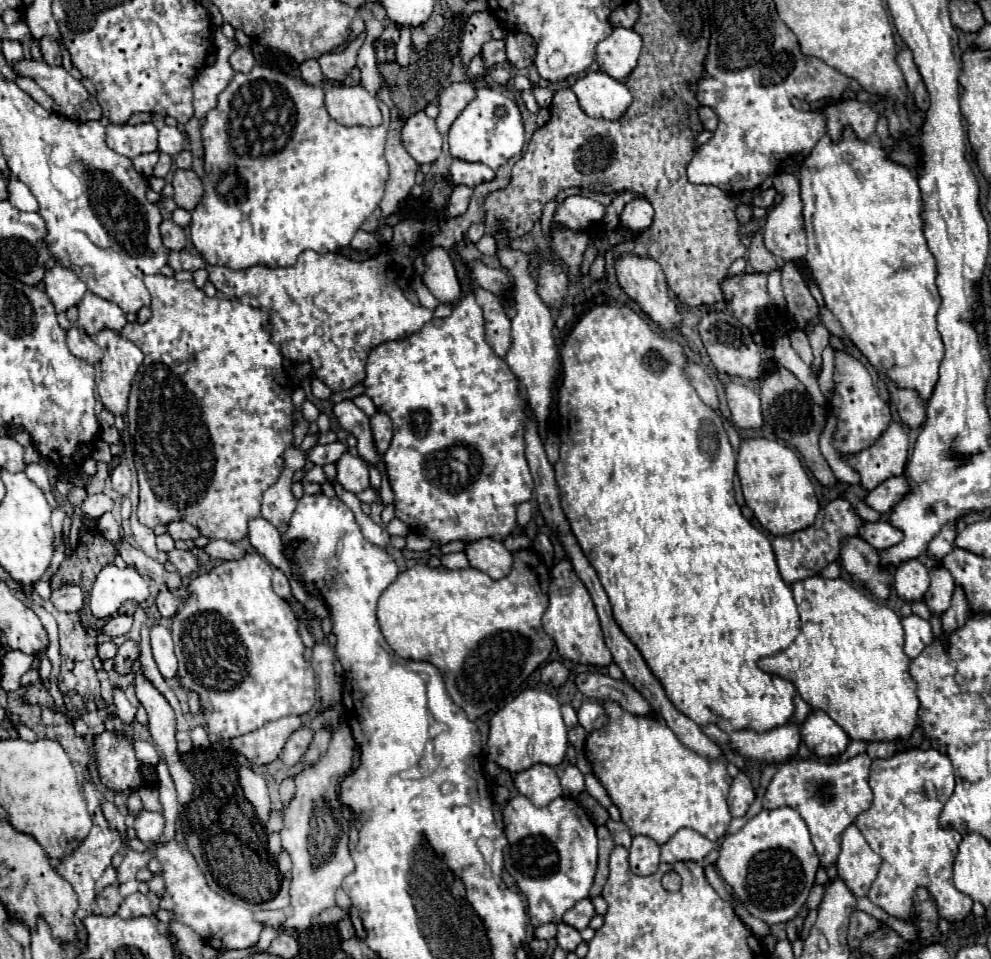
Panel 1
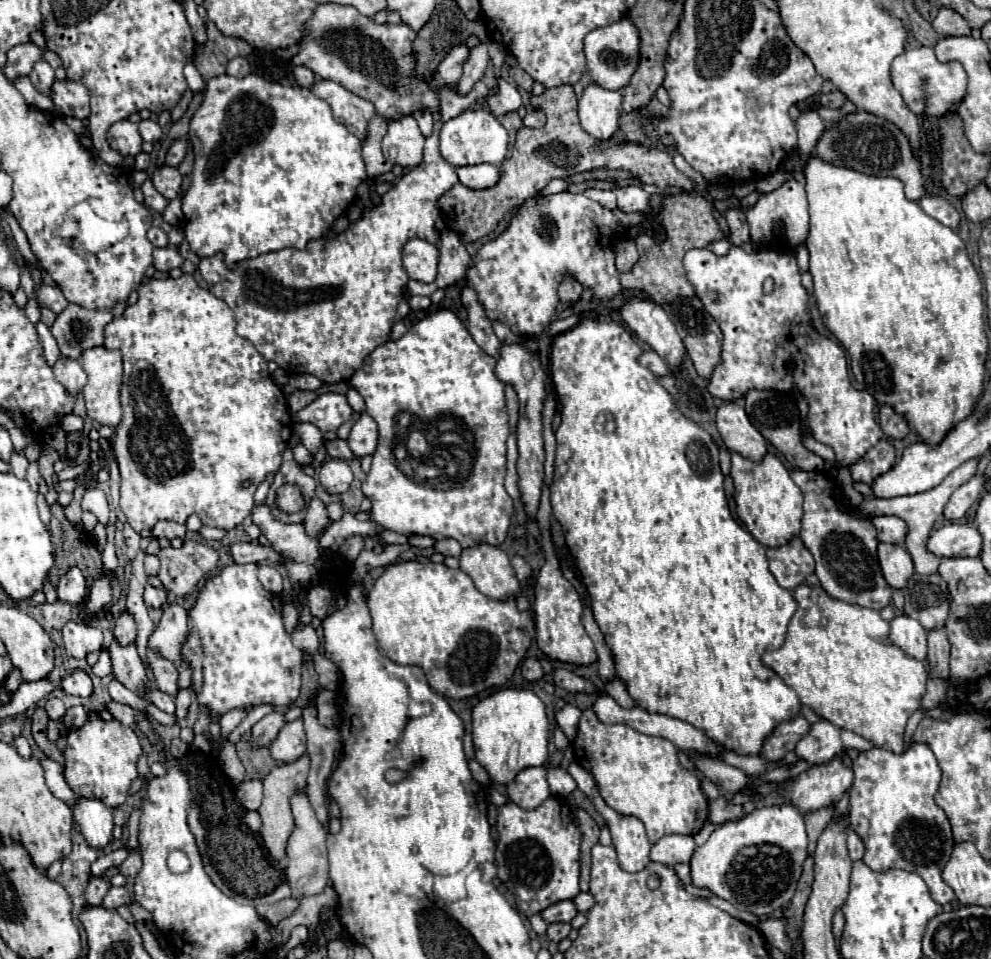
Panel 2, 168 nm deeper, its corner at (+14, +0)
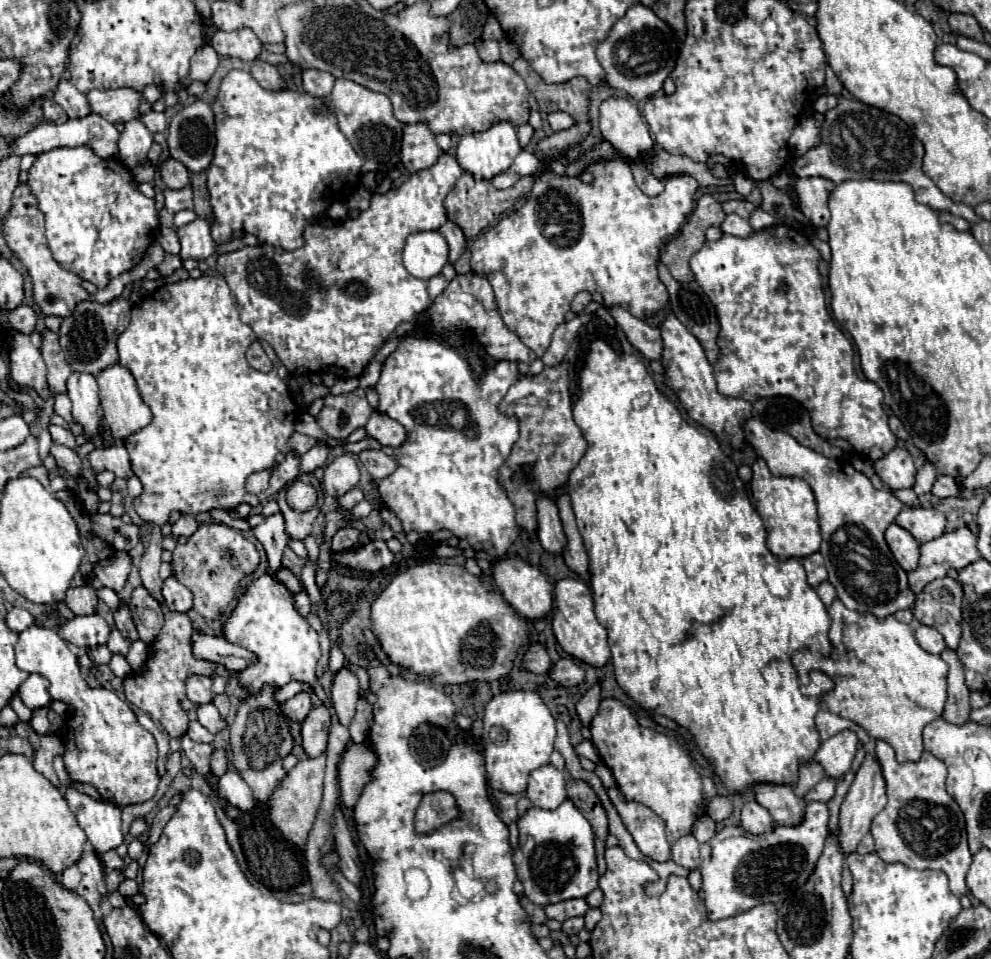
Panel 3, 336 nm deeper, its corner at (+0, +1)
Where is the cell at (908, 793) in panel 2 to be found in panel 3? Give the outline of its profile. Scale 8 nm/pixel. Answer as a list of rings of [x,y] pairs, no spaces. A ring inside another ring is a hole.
[[[884,740],[876,742],[874,756],[882,766],[888,794],[886,808],[872,820],[876,854],[890,864],[900,862],[916,870],[942,870],[950,880],[950,892],[954,896],[960,898],[968,894],[964,878],[970,868],[972,856],[966,842],[962,810],[944,788],[948,774],[944,762],[940,762],[934,754],[928,754],[928,750],[924,750],[918,762],[900,764],[896,760],[894,748]]]

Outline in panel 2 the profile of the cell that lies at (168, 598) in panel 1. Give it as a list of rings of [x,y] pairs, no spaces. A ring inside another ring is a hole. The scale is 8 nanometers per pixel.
[[[146,585],[146,591],[144,591],[144,603],[148,607],[154,607],[154,609],[162,609],[168,601],[168,593],[164,587],[152,587],[152,585]]]

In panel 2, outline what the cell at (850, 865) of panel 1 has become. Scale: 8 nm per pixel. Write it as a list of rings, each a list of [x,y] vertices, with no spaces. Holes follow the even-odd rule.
[[[850,831],[850,835],[848,835],[848,853],[850,853],[852,861],[862,859],[862,855],[864,855],[864,843],[860,841],[860,837],[854,831]]]

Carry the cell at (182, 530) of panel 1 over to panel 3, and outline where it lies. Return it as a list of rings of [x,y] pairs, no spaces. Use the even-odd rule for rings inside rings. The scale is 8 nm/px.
[[[182,514],[178,518],[178,522],[172,526],[172,536],[178,538],[178,536],[192,536],[194,532],[198,530],[198,522],[194,520],[194,516],[188,516],[188,514]]]

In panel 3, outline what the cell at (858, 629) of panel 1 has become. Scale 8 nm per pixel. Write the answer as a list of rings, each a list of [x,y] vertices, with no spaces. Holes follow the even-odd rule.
[[[840,600],[828,606],[828,614],[832,616],[832,654],[822,656],[818,652],[800,650],[790,656],[800,682],[808,686],[812,670],[824,672],[834,682],[834,688],[820,698],[822,706],[830,706],[830,712],[856,722],[870,738],[888,742],[900,762],[918,762],[924,750],[922,730],[944,710],[946,662],[940,656],[924,652],[912,628],[894,616],[880,620],[870,612],[860,614],[858,610],[848,610]]]

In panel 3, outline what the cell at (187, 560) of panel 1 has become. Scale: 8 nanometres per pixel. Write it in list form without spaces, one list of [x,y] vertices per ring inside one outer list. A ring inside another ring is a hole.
[[[224,524],[200,526],[186,544],[178,544],[172,556],[172,570],[178,582],[194,594],[194,610],[204,618],[218,618],[224,606],[234,598],[240,580],[254,572],[260,562],[258,550],[238,530]]]

